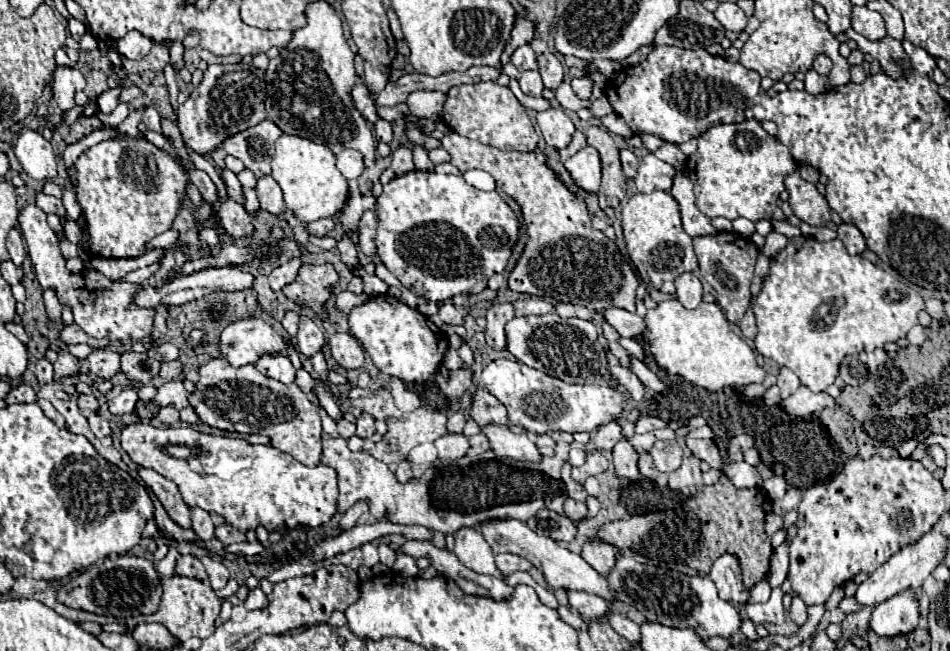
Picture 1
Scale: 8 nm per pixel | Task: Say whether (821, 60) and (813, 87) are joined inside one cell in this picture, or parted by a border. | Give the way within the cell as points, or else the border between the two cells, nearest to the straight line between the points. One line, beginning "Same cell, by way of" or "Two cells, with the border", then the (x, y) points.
Two cells, with the border (813, 67), (818, 74), (830, 77)

